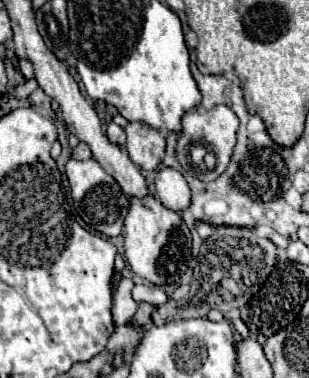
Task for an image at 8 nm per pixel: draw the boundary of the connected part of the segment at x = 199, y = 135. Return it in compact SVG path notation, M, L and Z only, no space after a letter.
M219 104L211 110L195 108L181 118L181 124L183 124L183 130L181 130L183 136L187 136L191 142L205 142L217 158L215 170L197 174L197 178L201 178L203 182L209 182L221 176L231 160L231 154L237 142L235 132L237 132L239 120L235 112L225 104Z

